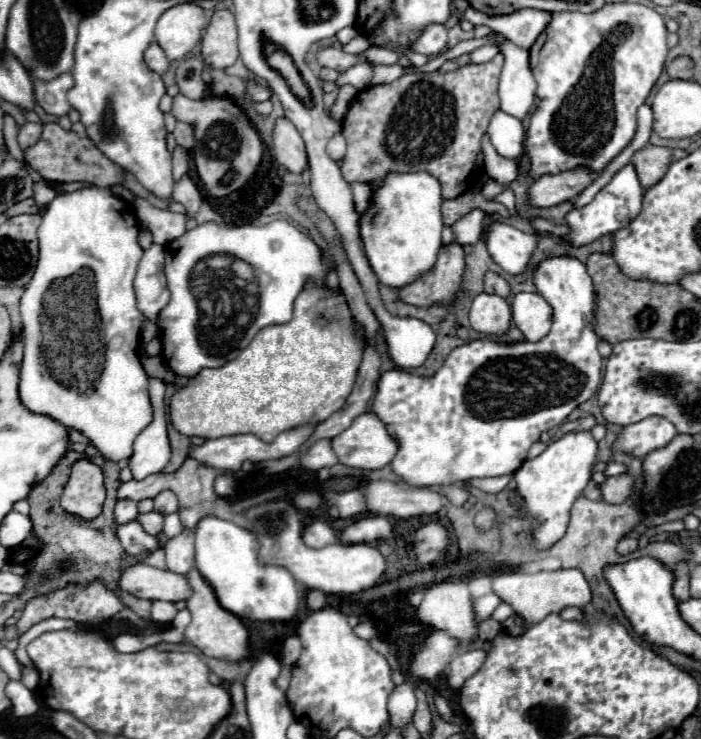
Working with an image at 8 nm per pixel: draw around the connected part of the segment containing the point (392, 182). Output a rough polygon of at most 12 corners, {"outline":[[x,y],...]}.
{"outline":[[391,172],[359,226],[367,260],[401,288],[435,264],[441,186]]}

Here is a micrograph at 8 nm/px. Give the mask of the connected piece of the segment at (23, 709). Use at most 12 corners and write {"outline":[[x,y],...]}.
{"outline":[[9,682],[5,692],[17,718],[39,712],[39,702],[21,682]]}

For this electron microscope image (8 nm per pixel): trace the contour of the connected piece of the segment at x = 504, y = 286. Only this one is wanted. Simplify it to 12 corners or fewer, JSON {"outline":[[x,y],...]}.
{"outline":[[485,274],[485,292],[507,298],[509,282],[499,274]]}

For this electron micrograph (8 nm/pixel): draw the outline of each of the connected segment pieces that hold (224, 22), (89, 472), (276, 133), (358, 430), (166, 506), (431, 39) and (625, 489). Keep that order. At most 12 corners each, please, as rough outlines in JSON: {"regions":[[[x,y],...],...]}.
{"regions":[[[215,10],[201,40],[213,70],[239,58],[231,10]],[[81,458],[61,496],[67,512],[103,506],[101,468]],[[287,118],[273,130],[273,152],[293,174],[307,168],[301,134]],[[373,412],[331,440],[341,464],[389,466],[399,444]],[[163,490],[153,498],[163,516],[177,512],[177,496]],[[429,26],[413,44],[429,58],[447,48],[447,30]],[[627,474],[605,478],[599,486],[609,504],[621,504],[633,492]]]}

